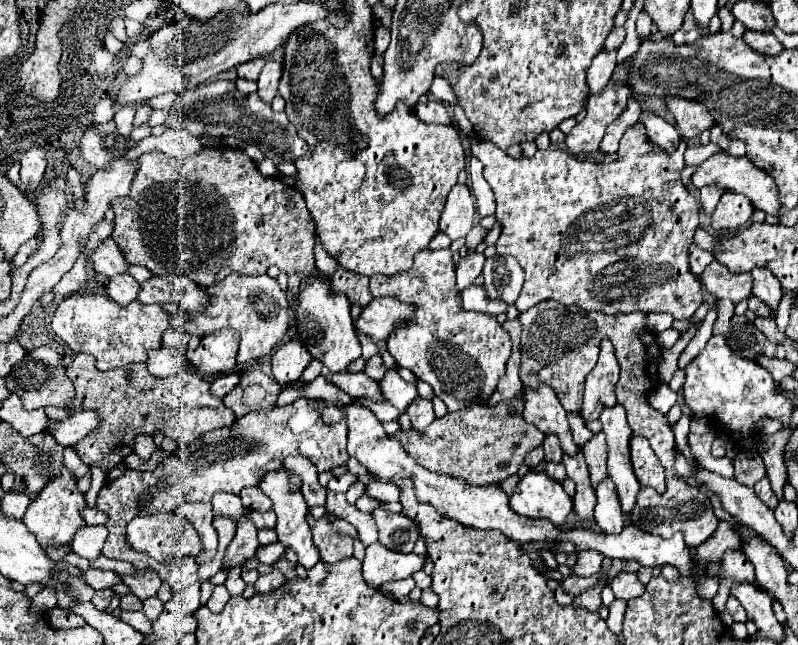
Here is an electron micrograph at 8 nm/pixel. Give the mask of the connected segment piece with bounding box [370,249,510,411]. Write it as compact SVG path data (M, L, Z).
M424 249L408 271L370 277L370 293L392 295L416 309L414 319L402 321L390 331L386 347L400 367L410 369L434 389L448 411L482 403L492 395L510 357L510 335L506 335L496 317L462 309L450 249Z

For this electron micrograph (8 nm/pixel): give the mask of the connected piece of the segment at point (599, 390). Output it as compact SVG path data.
M608 339L602 341L600 359L594 367L594 371L586 377L586 389L584 389L584 405L582 405L582 417L584 421L598 419L604 407L616 405L614 387L620 379L620 365L614 357L614 347Z

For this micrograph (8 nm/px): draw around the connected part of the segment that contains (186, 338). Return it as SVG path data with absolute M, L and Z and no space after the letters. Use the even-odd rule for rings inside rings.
M168 329L166 335L162 335L162 343L170 345L170 347L182 347L182 349L194 349L200 343L198 335L190 335L186 331L178 331L178 329Z

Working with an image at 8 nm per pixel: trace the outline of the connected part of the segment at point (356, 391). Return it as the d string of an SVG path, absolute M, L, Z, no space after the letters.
M326 373L326 379L350 397L368 397L372 401L384 401L378 383L366 379L366 375L362 373Z

